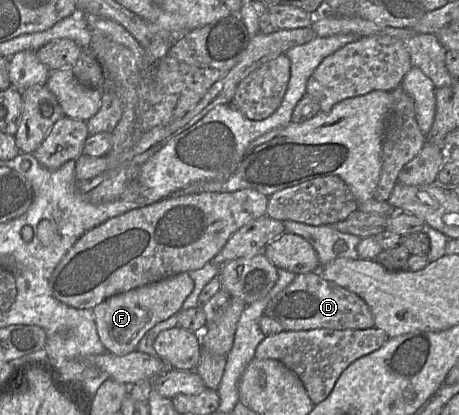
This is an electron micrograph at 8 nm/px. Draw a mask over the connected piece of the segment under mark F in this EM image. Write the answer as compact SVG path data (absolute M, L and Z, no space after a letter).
M187 272L111 296L93 308L98 336L107 352L123 356L137 350L141 338L157 323L177 314L194 281Z

